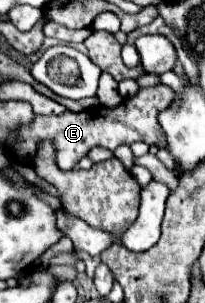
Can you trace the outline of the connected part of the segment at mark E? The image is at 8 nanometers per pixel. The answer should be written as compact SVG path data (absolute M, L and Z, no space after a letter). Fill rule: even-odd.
M158 85L158 87L140 89L140 93L134 99L126 99L120 107L114 107L114 109L96 105L80 113L64 111L62 115L56 115L56 117L36 115L32 123L18 127L18 147L30 157L30 161L34 161L38 145L42 141L50 141L56 149L56 165L64 171L70 171L82 157L88 155L92 147L104 147L114 151L116 147L124 143L130 145L134 141L144 141L148 145L164 147L166 137L162 133L162 127L158 125L158 113L166 109L172 103L172 99L174 99L174 91L166 85Z

